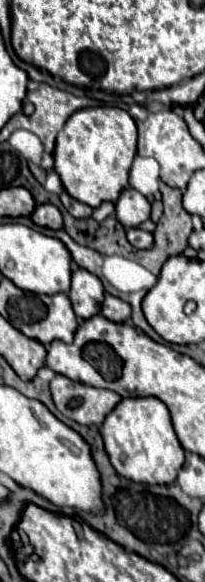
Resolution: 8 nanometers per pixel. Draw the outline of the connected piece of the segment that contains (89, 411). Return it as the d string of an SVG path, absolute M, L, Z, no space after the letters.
M62 374L50 380L50 392L56 408L78 424L102 424L106 414L122 400L122 396L112 390L94 388Z

